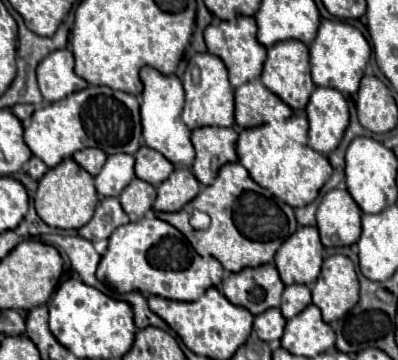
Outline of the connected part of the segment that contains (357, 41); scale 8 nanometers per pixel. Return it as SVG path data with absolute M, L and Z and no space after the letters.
M323 20L315 40L309 46L311 52L311 76L317 86L329 86L343 94L353 94L359 88L359 80L365 74L365 66L371 58L371 46L365 36L347 22Z

